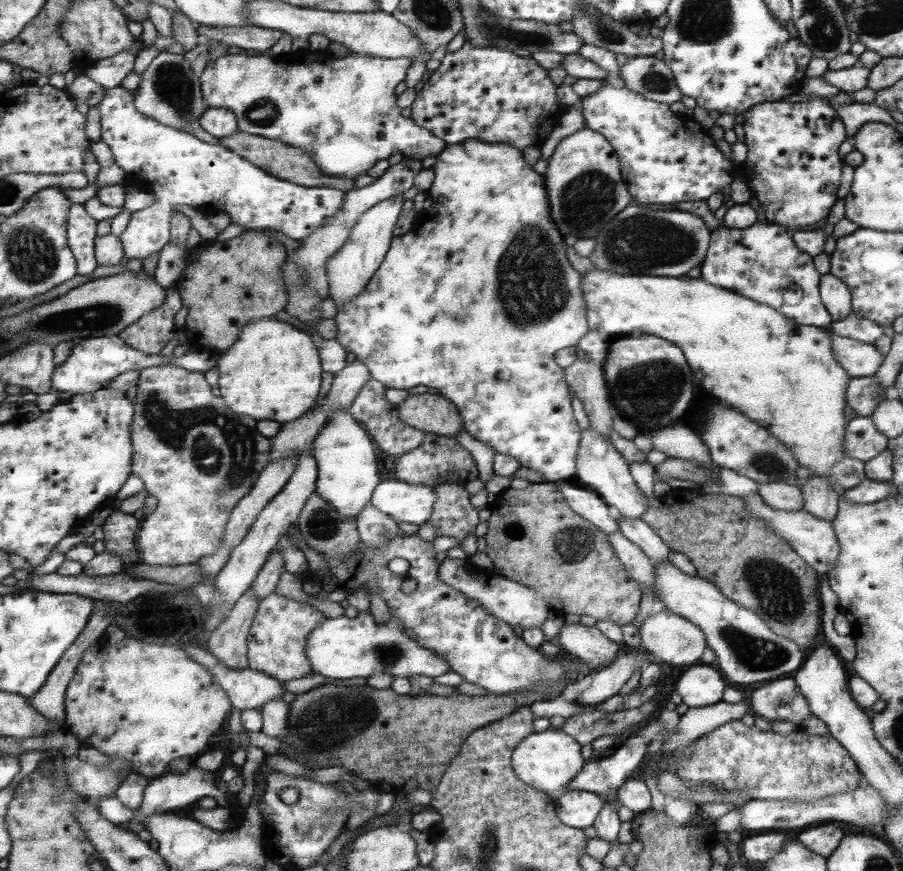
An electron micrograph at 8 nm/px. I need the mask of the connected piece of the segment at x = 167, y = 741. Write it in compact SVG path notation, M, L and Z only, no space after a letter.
M127 637L111 644L101 638L83 653L67 689L64 723L81 744L97 748L111 759L129 761L135 765L134 773L147 780L161 776L174 759L188 759L201 752L207 737L219 728L231 707L226 691L214 680L213 673L182 649L146 648L139 640Z

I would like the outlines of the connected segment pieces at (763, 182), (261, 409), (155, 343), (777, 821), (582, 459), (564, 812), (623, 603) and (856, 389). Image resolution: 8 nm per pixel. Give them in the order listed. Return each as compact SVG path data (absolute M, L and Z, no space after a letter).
M824 98L804 102L773 101L756 104L743 112L742 128L746 159L740 164L738 173L755 200L765 212L766 222L779 226L801 226L815 224L829 214L833 206L835 190L841 176L841 158L837 156L839 144L845 140L845 130L831 105Z
M274 318L247 323L239 333L238 340L215 359L215 366L218 370L218 387L227 408L256 422L273 420L281 424L299 419L307 414L319 392L322 368L314 342L307 333Z
M174 287L164 290L163 305L144 313L119 337L131 348L154 355L173 338L173 314L183 307L182 296Z
M864 779L859 780L859 787L855 787L851 793L841 793L827 799L819 799L815 802L789 802L785 800L758 800L751 799L743 803L739 808L739 832L761 832L768 830L779 832L779 828L801 828L811 822L823 822L823 820L843 820L851 822L857 828L869 831L873 826L883 826L885 820L885 805L877 790L869 787Z
M592 428L582 432L577 461L574 482L593 491L603 502L617 508L621 517L637 518L646 511L647 499L634 483L628 469L628 462L607 439L599 436Z
M569 790L554 799L558 820L569 828L581 830L592 827L604 805L597 794L584 791Z
M530 483L524 489L505 489L496 495L489 509L492 513L484 535L484 553L491 561L493 573L533 589L546 601L549 610L561 616L585 614L596 621L611 620L619 627L632 622L639 610L641 592L638 581L626 572L606 533L569 507L558 483Z
M872 376L850 378L846 388L847 406L861 417L871 416L877 402L885 402L885 389Z

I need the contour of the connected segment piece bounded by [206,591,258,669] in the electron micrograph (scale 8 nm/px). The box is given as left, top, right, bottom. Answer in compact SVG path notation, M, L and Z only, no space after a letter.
M246 591L229 609L224 621L209 635L206 649L226 667L248 667L248 632L257 610L258 602Z

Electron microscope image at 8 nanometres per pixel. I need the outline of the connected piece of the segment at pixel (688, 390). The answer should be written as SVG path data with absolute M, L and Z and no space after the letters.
M637 333L610 339L608 350L601 367L609 401L619 415L638 430L654 430L683 418L693 396L693 374L677 345L661 337Z

